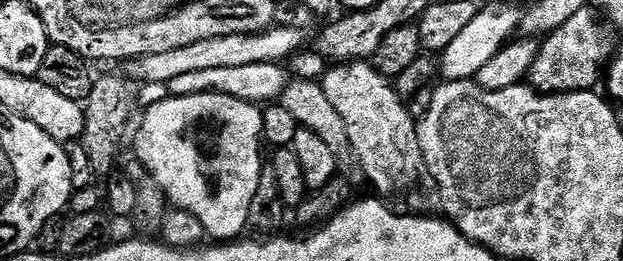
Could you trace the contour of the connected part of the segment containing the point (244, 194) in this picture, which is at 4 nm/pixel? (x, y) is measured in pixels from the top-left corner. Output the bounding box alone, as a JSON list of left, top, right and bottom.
[134,93,262,243]

